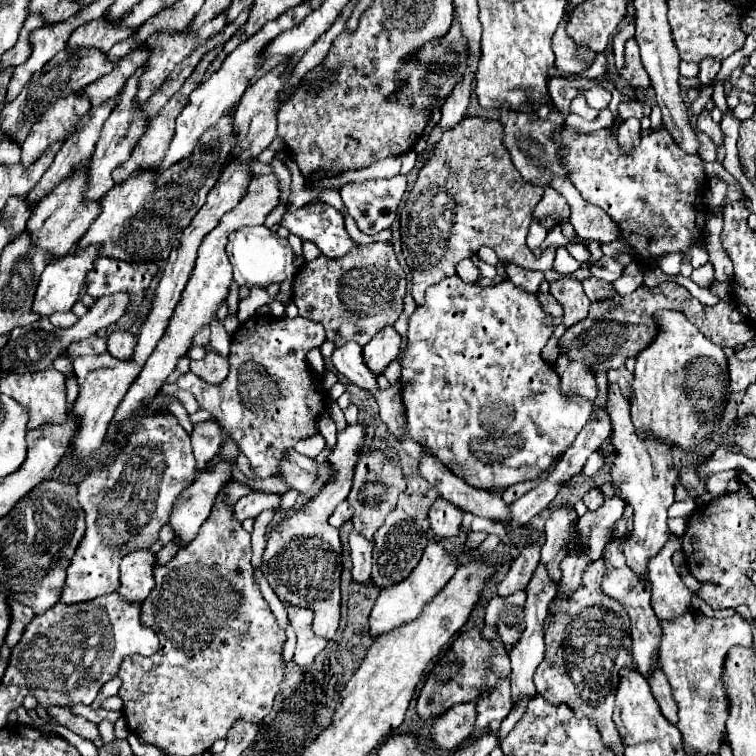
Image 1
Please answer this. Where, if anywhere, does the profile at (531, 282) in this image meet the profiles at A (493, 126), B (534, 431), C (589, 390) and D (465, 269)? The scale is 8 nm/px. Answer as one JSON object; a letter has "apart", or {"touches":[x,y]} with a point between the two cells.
{"A":{"touches":[514,264]},"B":{"touches":[519,286]},"C":"apart","D":"apart"}

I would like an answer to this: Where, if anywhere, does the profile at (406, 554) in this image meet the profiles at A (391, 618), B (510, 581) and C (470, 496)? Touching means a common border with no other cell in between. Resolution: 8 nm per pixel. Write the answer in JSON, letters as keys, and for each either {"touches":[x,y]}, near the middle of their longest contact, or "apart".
{"A":{"touches":[411,570]},"B":"apart","C":{"touches":[423,478]}}

